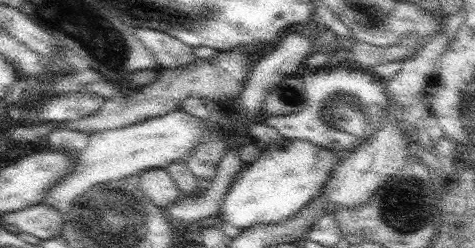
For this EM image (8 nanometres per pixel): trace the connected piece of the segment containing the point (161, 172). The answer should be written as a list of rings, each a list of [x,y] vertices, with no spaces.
[[[166,167],[145,170],[138,178],[143,194],[163,209],[167,209],[182,197],[179,186]]]

